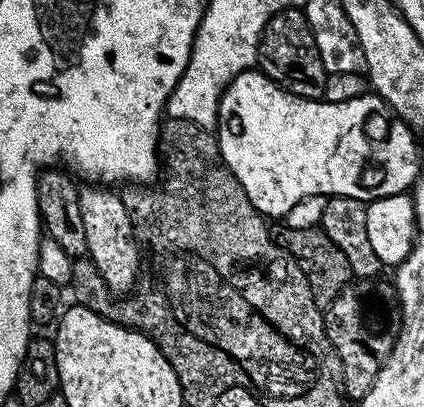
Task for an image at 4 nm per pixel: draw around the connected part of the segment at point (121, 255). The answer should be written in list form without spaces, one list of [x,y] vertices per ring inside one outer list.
[[[84,185],[80,190],[80,209],[82,226],[86,229],[87,258],[98,269],[102,281],[106,281],[108,290],[123,297],[133,290],[136,280],[140,278],[142,252],[134,237],[130,213],[115,190],[104,185]]]

